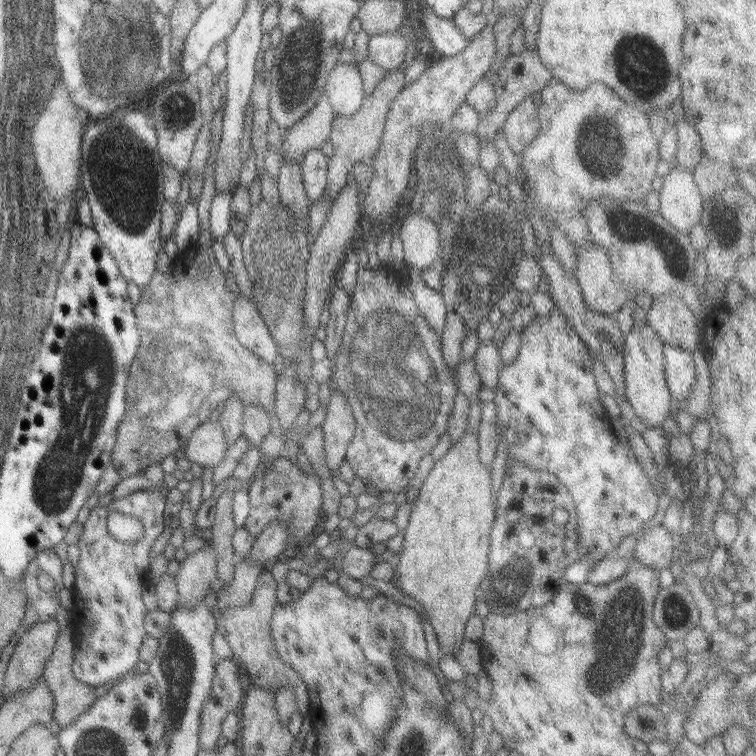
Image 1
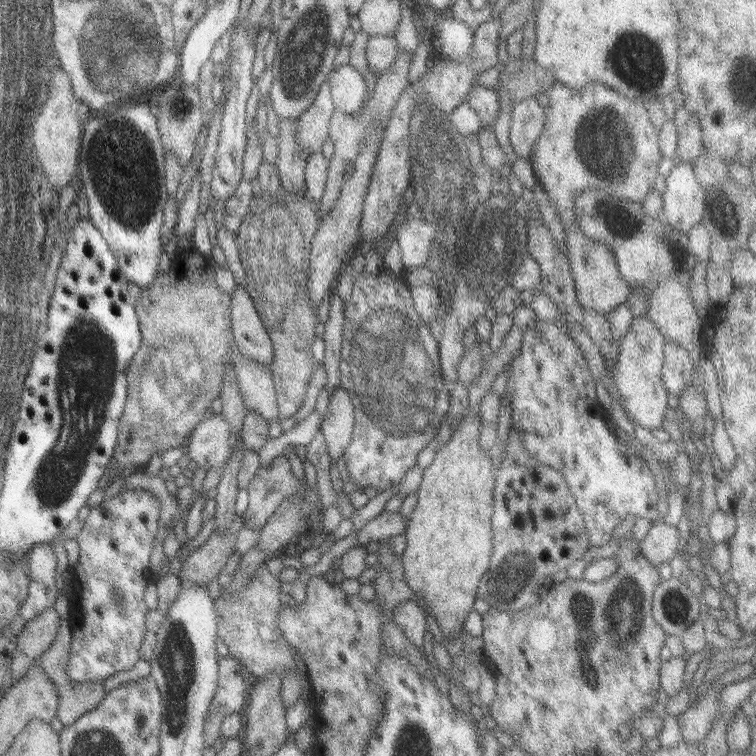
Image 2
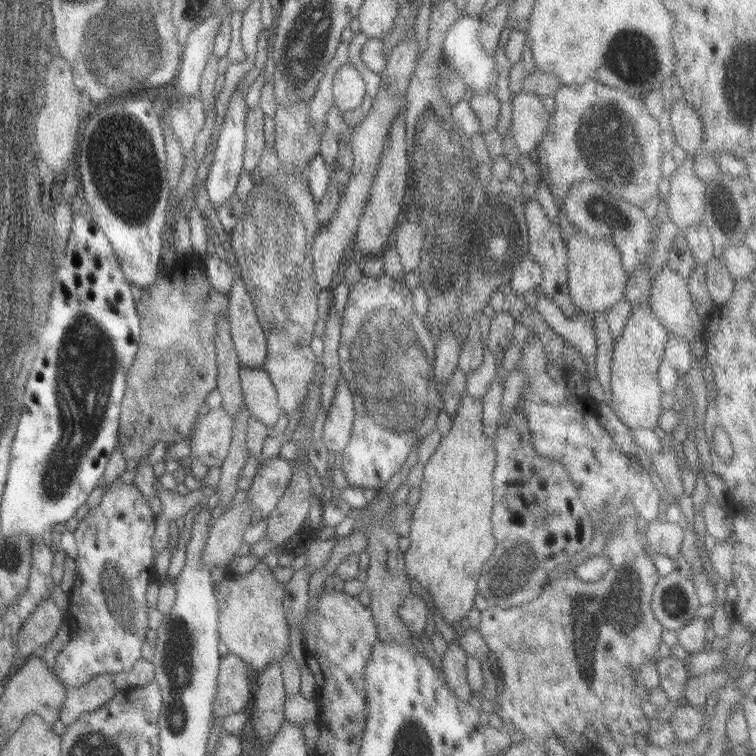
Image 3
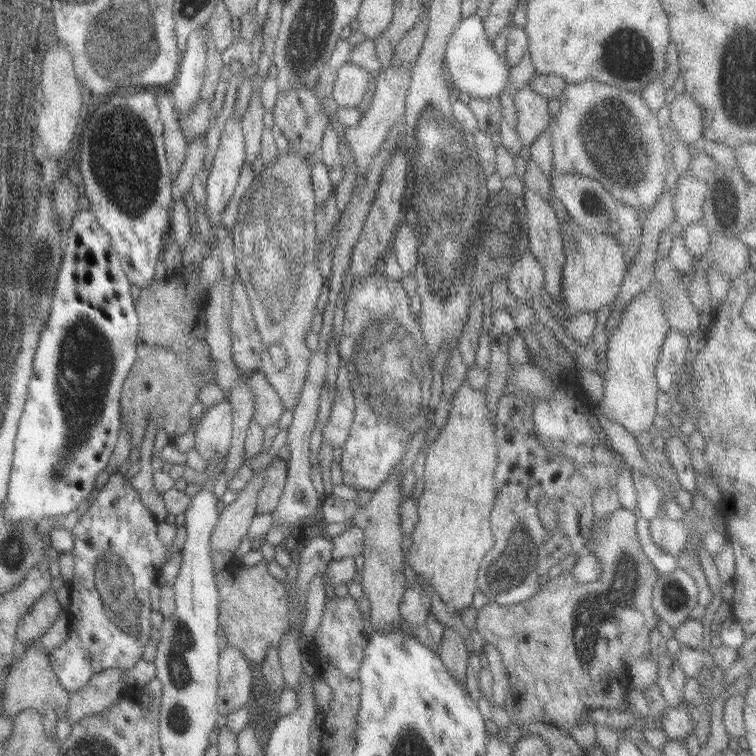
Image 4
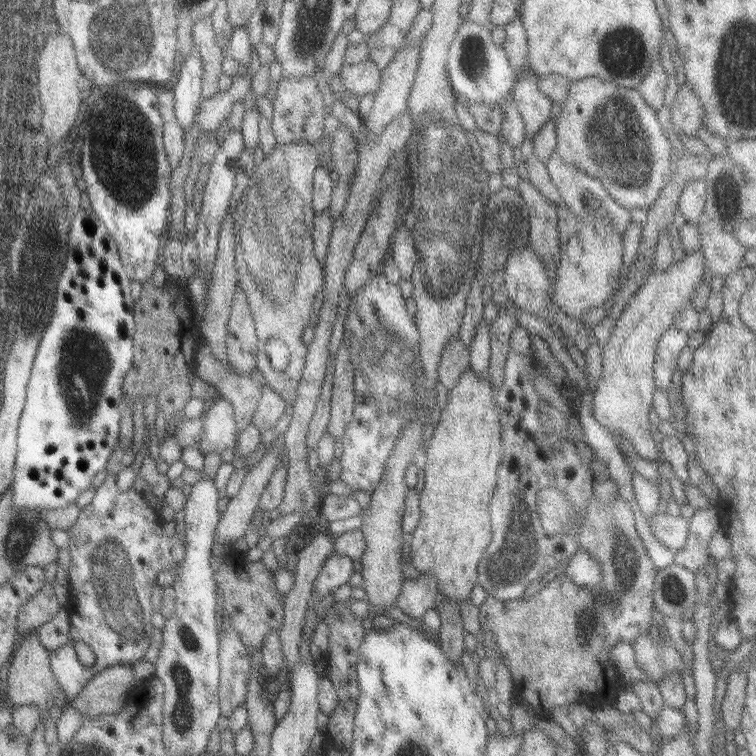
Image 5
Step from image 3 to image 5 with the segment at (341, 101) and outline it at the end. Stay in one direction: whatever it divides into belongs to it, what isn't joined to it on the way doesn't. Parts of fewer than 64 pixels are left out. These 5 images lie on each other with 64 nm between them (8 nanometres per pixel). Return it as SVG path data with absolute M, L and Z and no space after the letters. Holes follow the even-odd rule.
M369 60L351 65L343 65L339 72L345 92L361 97L364 94L375 92L379 84L380 70Z

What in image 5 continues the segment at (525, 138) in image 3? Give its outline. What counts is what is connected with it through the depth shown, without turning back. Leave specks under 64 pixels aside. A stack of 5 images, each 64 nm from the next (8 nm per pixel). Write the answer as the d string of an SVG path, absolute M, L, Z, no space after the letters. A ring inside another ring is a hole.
M533 72L517 77L512 84L512 103L523 123L525 138L531 138L547 122L552 119L551 101L537 89L537 78Z

